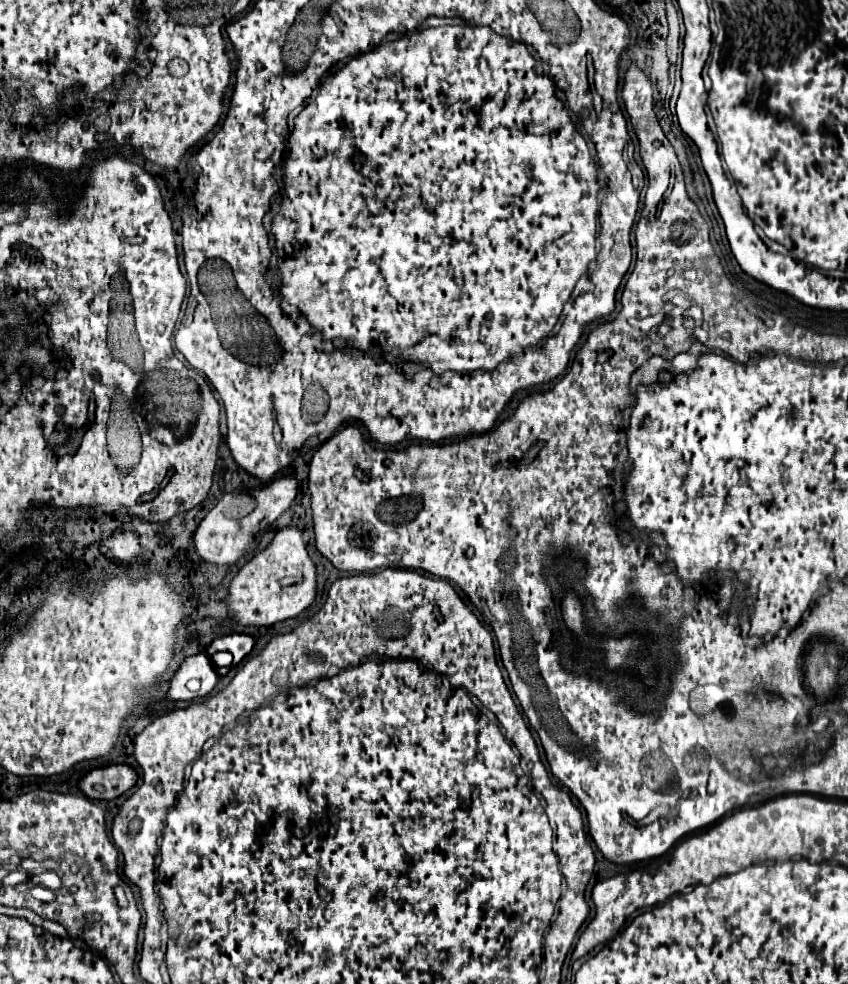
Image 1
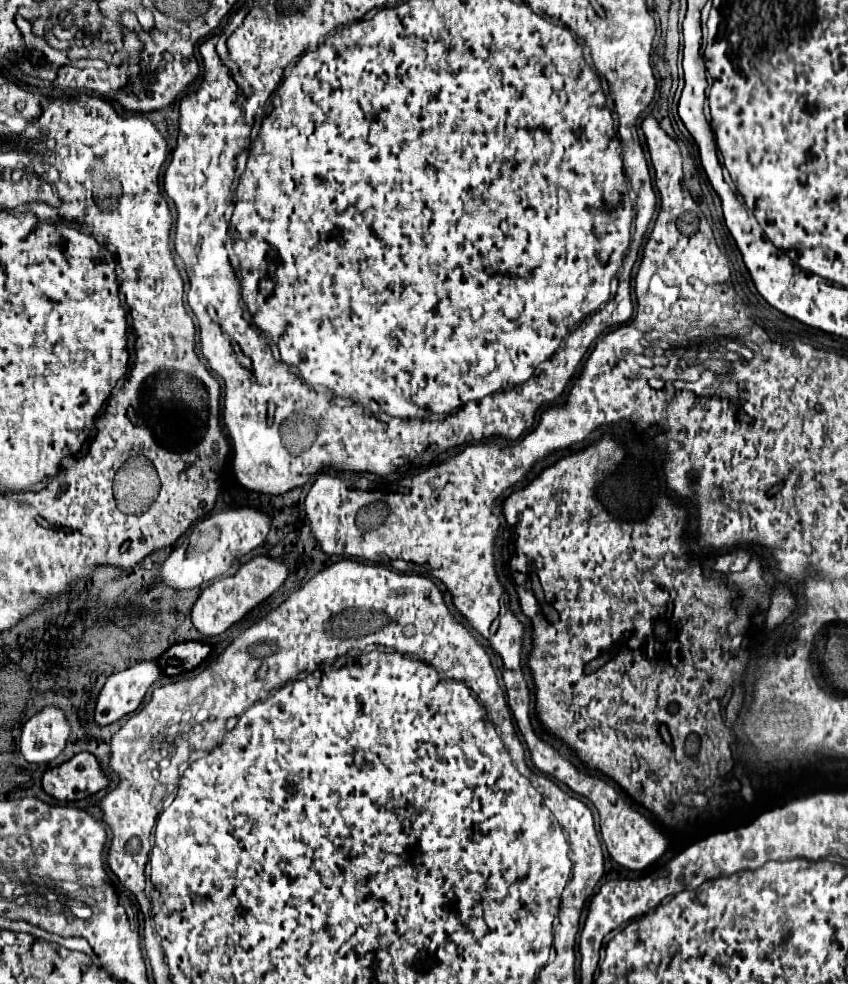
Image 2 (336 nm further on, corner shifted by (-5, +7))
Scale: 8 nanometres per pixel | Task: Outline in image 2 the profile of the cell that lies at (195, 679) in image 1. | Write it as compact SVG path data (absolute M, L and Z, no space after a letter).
M141 661L121 673L113 673L101 689L99 703L95 707L95 721L109 725L127 713L133 713L147 689L163 677L163 669L157 661Z

